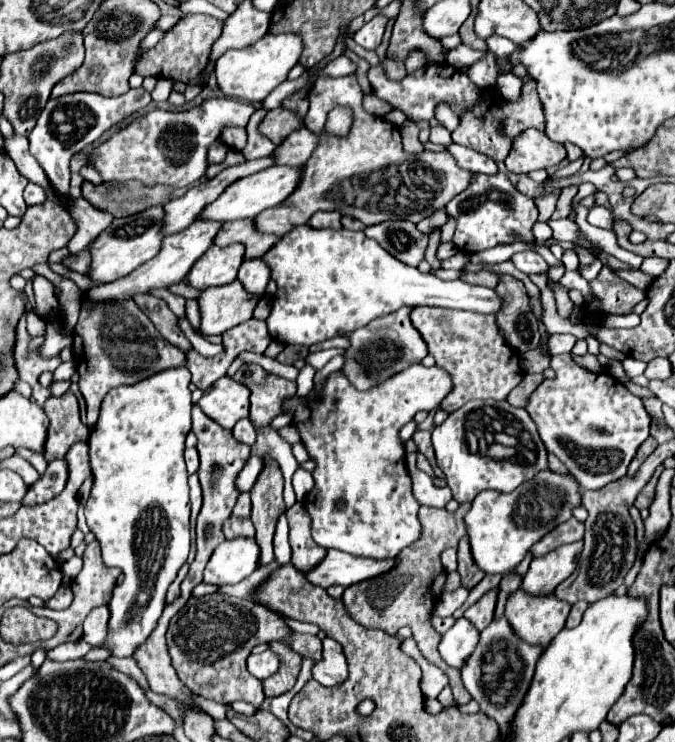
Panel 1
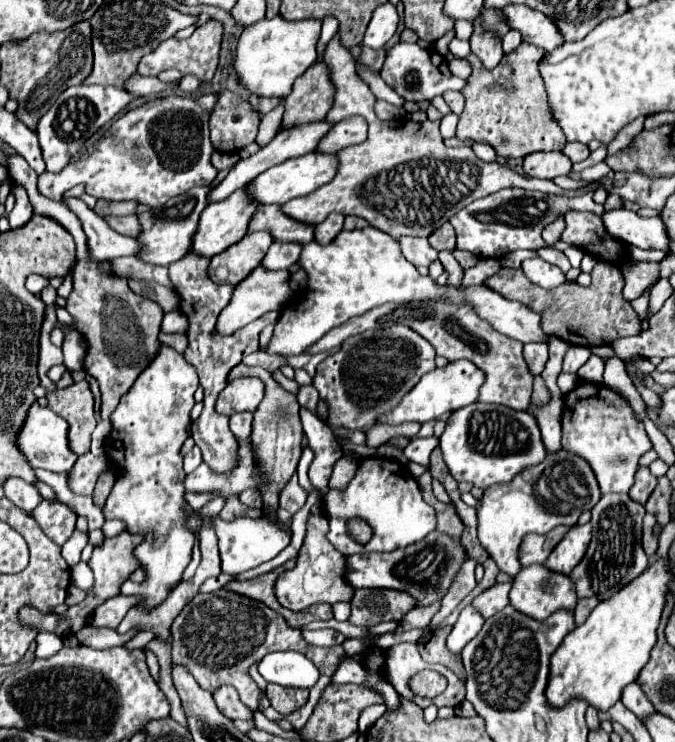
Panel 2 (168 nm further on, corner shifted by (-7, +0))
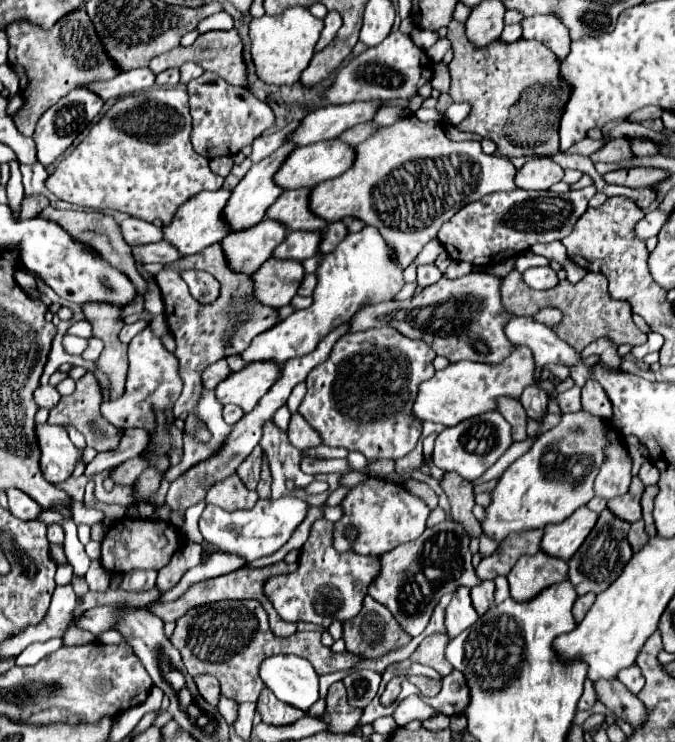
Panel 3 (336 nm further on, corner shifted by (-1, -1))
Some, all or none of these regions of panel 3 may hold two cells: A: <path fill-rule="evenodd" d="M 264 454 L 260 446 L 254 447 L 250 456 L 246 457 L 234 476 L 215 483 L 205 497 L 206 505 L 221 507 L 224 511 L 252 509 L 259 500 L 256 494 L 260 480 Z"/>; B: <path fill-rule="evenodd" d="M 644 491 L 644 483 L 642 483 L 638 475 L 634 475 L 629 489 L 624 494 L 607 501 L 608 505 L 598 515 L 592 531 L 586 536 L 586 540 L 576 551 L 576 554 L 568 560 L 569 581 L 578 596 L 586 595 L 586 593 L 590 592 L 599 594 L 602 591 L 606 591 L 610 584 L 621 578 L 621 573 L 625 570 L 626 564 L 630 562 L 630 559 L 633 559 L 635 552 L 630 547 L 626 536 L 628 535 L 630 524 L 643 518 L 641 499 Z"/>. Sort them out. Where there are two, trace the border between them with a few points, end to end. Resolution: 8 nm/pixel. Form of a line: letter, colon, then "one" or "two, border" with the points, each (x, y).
A: two, border (235, 473), (247, 488), (254, 491)
B: two, border (607, 507), (619, 518), (630, 523)

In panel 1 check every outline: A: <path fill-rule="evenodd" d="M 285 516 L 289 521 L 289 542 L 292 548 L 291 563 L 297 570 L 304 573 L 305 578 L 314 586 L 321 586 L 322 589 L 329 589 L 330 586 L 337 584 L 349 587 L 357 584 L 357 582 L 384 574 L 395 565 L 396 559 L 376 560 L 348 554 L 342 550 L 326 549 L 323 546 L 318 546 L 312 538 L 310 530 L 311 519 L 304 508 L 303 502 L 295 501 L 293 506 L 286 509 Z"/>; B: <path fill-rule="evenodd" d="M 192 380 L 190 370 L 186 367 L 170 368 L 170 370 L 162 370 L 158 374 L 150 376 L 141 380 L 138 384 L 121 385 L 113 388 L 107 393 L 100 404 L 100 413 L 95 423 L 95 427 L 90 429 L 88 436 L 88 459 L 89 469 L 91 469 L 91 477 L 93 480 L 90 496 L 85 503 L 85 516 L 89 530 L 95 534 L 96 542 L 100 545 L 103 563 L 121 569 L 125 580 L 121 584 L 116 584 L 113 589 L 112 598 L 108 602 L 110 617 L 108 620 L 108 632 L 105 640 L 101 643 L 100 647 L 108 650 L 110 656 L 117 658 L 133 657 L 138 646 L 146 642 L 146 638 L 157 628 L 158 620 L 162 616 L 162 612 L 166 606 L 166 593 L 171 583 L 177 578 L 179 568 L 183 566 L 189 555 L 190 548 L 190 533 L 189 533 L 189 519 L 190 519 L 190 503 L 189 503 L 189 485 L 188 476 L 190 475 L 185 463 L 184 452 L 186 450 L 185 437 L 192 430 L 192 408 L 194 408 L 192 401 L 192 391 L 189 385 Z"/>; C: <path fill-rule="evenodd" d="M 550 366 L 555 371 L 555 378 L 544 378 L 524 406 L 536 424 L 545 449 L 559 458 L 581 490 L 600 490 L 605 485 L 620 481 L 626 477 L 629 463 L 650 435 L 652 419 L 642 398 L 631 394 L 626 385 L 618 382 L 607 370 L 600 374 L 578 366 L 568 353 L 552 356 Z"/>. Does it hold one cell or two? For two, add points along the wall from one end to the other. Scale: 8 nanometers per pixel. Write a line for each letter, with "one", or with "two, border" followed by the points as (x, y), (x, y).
A: two, border (327, 549), (319, 561), (303, 572)
B: one
C: one

